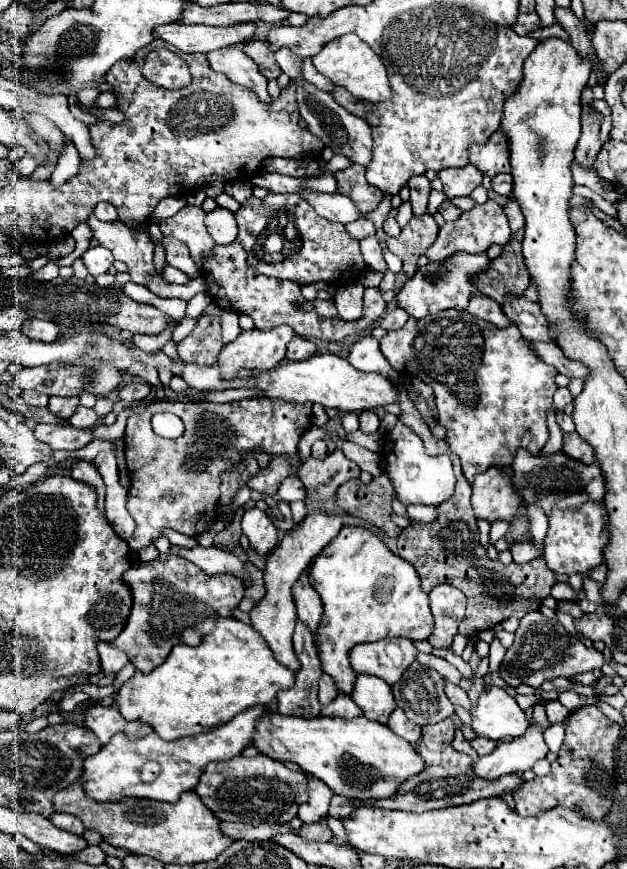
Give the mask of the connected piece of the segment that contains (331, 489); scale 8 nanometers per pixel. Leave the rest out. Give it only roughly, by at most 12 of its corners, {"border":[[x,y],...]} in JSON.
{"border":[[336,448],[304,460],[296,476],[308,498],[326,500],[362,470]]}

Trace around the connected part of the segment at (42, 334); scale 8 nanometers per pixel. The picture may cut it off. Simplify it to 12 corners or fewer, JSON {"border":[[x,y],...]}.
{"border":[[30,318],[22,332],[34,340],[56,340],[60,330],[50,320]]}

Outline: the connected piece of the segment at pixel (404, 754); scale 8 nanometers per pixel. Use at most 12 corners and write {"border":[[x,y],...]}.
{"border":[[266,714],[252,742],[348,800],[382,800],[422,756],[364,716]]}

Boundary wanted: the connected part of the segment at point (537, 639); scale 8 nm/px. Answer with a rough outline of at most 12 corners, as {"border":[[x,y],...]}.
{"border":[[540,610],[498,674],[512,688],[602,668],[602,652]]}

